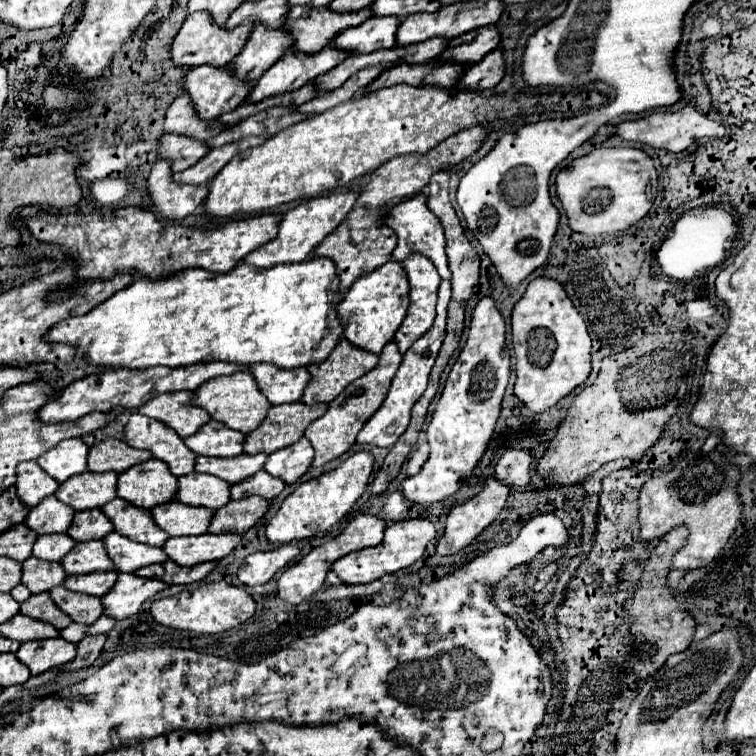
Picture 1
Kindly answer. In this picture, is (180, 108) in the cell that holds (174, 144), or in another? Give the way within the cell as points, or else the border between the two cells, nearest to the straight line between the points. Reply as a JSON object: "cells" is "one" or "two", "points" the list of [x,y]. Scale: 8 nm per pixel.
{"cells":"two","points":[[166,134],[181,134],[186,135],[188,138],[198,139],[200,142],[207,142]]}

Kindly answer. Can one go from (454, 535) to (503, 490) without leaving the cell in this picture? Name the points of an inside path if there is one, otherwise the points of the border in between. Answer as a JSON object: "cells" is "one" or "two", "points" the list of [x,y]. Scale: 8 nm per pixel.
{"cells":"one","points":[[458,534],[469,524]]}

